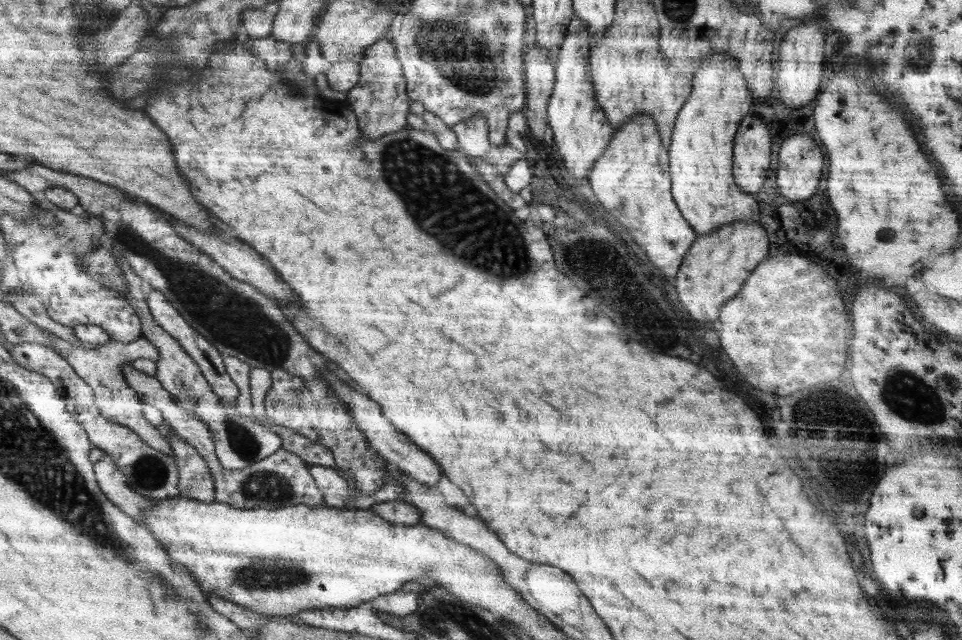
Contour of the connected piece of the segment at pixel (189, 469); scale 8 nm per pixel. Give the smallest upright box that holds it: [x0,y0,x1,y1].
[167,430,214,503]

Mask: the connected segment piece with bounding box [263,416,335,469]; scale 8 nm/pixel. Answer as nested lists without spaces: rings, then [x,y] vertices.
[[[267,416],[263,420],[263,424],[265,424],[267,429],[281,437],[282,449],[299,456],[308,467],[316,465],[335,469],[332,451],[327,446],[312,442],[312,440],[302,436],[302,434],[292,430],[292,428],[287,429],[280,425],[275,425],[268,420]]]

